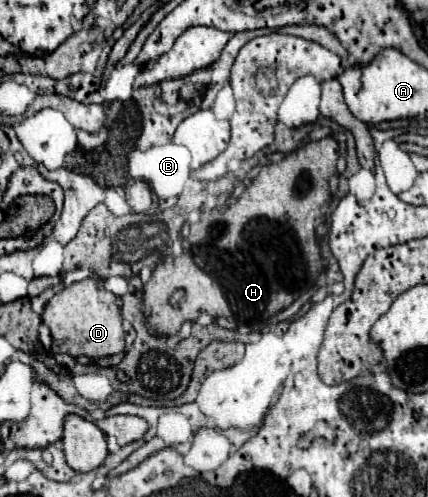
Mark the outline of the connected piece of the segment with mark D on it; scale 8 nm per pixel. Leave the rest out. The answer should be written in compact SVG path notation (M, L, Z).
M98 276L74 282L56 292L44 308L42 322L50 328L56 350L70 356L84 354L88 358L100 358L124 352L124 330L120 310L116 308L116 296L104 288L104 280Z

